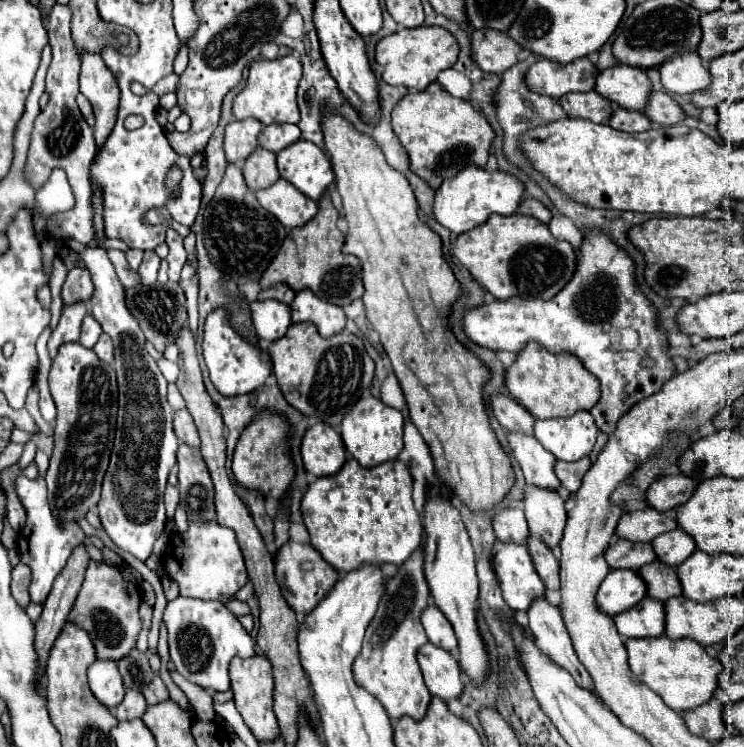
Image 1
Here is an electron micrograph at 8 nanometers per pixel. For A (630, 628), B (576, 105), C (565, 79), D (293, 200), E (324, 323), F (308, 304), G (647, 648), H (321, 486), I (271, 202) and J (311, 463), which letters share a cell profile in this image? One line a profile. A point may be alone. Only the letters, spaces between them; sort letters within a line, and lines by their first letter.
A
B
C
D I
E F
G
H
J

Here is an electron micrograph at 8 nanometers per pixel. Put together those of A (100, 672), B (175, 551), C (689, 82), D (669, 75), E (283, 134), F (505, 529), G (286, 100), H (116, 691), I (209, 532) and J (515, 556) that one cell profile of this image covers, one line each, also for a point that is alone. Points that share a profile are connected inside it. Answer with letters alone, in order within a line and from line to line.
A H
B I
C D
E
F
G
J

